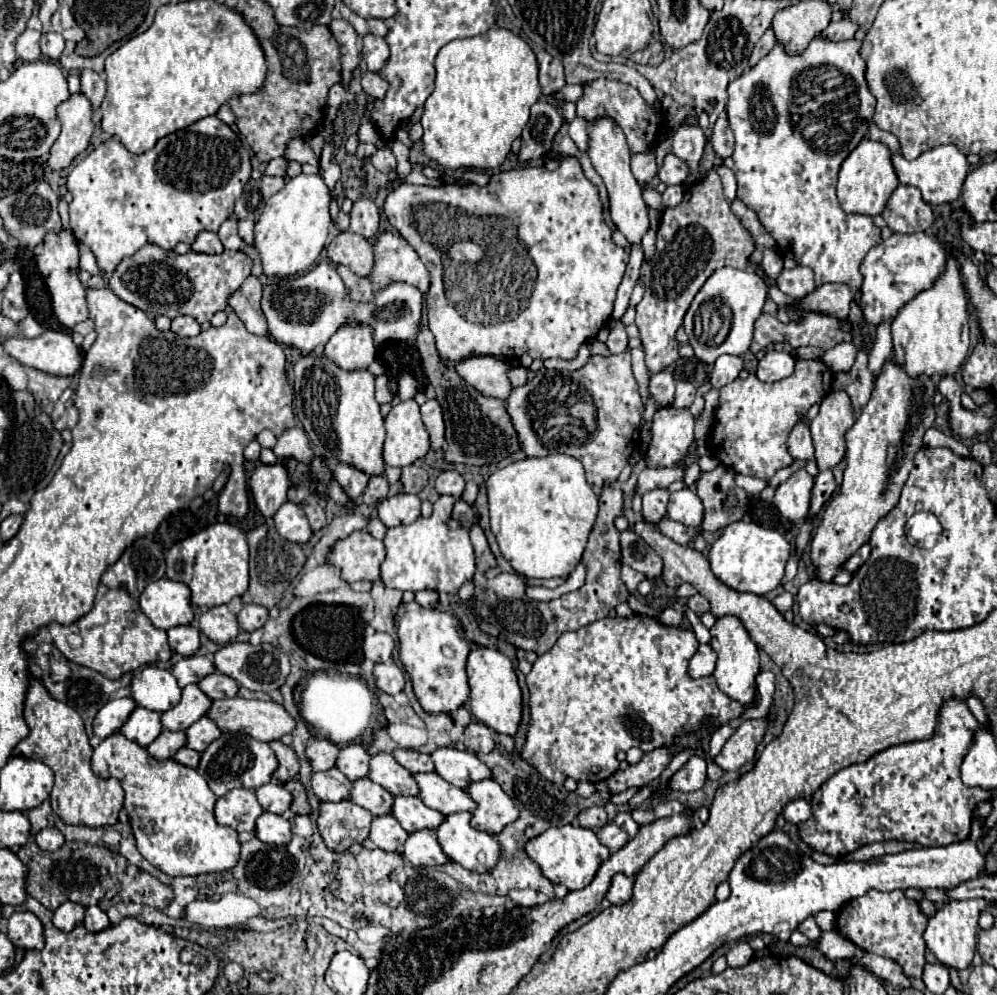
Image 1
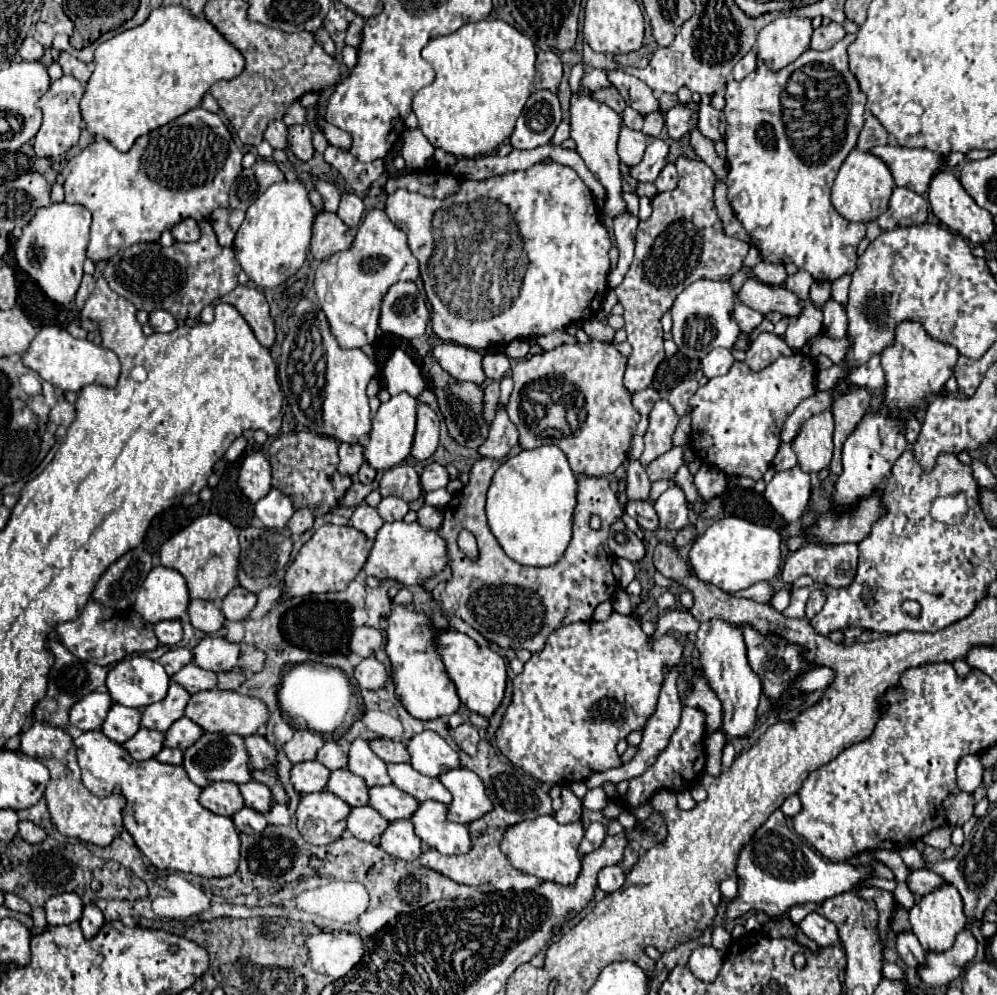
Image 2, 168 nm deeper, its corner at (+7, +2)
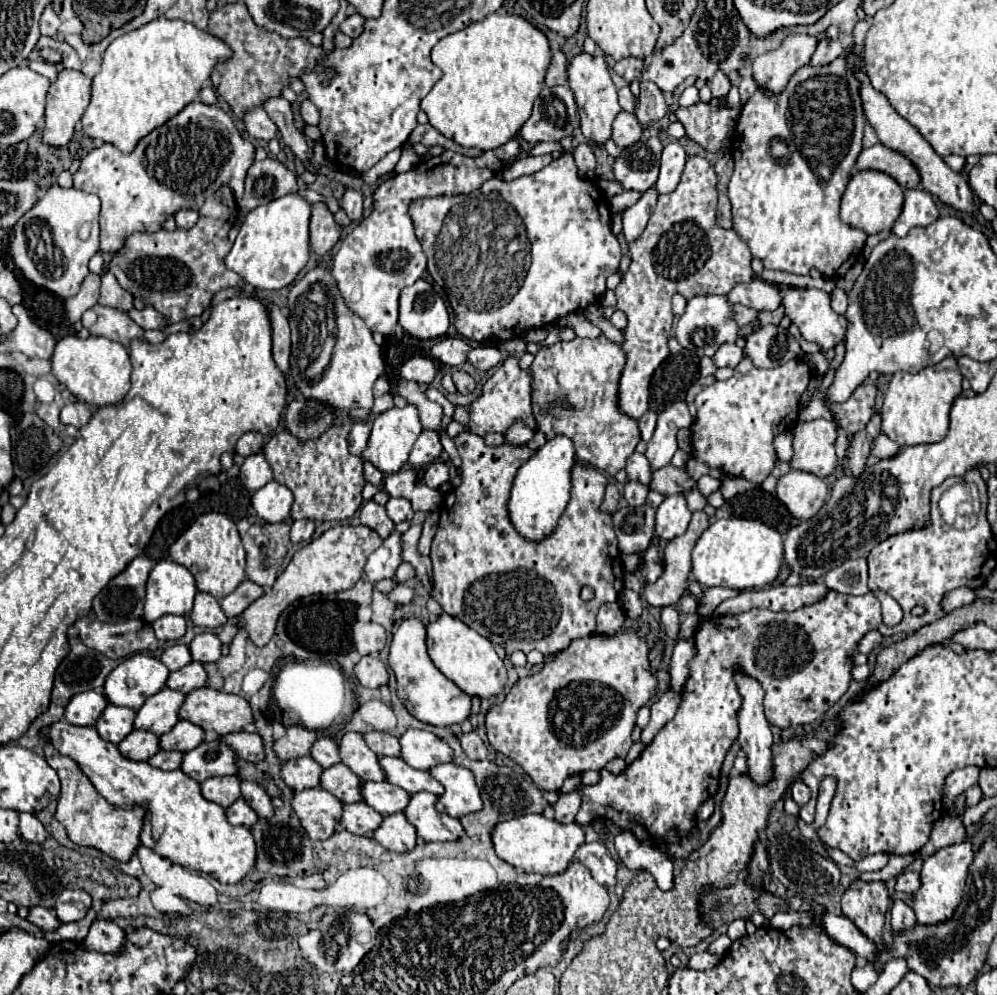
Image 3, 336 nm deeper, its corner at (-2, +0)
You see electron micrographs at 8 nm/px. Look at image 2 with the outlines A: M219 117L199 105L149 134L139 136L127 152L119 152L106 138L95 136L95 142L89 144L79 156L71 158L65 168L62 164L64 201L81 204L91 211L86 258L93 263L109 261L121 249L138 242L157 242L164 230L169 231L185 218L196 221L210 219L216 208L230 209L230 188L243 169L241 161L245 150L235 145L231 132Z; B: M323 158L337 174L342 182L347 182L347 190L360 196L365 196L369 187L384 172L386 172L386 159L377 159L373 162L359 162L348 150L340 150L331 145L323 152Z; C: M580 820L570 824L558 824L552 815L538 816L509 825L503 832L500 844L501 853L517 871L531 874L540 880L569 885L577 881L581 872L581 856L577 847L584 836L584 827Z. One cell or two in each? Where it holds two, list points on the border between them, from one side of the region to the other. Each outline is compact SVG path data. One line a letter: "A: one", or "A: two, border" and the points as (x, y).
A: one
B: one
C: one

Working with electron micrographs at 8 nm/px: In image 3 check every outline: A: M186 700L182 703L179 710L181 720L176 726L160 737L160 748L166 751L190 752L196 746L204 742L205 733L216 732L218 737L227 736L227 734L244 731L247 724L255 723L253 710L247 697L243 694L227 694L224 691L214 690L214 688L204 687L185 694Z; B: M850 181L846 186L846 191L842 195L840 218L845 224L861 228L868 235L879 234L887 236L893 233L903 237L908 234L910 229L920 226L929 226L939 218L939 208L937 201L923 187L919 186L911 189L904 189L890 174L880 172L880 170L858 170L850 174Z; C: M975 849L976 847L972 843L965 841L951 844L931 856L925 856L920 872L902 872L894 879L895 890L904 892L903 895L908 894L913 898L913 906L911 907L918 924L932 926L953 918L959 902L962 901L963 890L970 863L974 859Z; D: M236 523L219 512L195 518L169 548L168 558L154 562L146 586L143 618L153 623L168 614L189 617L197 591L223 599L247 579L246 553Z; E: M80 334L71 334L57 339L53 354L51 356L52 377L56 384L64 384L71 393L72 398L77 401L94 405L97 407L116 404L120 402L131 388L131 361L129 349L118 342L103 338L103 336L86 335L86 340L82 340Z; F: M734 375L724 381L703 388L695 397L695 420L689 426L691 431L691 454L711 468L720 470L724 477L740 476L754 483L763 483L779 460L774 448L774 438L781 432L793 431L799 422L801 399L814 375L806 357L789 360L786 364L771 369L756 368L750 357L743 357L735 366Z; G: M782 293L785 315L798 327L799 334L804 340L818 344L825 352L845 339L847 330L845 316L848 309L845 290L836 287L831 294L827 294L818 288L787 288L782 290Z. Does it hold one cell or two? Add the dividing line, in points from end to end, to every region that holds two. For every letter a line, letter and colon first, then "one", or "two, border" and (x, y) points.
A: two, border (181, 719), (191, 721), (205, 732)
B: two, border (904, 189), (901, 211), (891, 225), (891, 232)
C: two, border (920, 872), (921, 885), (912, 897)
D: two, border (168, 556), (183, 565), (190, 572), (197, 590)
E: one
F: one
G: two, border (831, 294), (830, 306), (837, 313), (844, 316)

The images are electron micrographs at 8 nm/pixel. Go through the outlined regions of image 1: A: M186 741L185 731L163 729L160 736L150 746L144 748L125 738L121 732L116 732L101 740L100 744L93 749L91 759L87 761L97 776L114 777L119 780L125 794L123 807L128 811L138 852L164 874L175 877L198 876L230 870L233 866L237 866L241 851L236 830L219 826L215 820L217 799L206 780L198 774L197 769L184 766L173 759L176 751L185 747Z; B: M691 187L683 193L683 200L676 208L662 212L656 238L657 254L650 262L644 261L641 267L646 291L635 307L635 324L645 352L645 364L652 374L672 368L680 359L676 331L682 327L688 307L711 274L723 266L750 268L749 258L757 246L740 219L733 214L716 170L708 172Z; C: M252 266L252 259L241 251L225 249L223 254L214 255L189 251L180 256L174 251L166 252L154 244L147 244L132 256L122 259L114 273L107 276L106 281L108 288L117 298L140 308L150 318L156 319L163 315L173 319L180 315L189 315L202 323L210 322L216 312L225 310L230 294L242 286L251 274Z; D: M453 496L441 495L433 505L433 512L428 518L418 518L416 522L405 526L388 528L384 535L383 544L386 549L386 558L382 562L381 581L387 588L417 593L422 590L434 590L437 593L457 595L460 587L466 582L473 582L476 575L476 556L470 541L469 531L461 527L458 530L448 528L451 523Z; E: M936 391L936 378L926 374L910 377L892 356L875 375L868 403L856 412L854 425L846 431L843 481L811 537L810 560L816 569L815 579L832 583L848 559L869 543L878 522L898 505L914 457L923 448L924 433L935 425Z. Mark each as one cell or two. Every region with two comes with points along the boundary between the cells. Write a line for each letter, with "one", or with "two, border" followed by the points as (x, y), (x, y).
A: two, border (144, 749), (157, 759), (172, 759)
B: one
C: one
D: one
E: one

